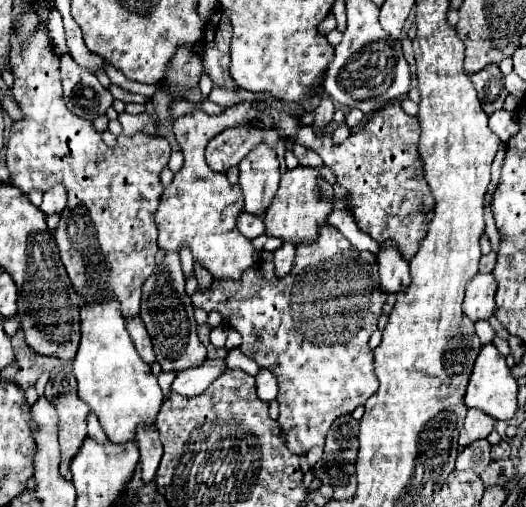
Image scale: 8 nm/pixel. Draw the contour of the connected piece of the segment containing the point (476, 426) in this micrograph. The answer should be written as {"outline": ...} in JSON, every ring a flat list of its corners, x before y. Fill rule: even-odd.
{"outline":[[468,409,468,415,466,415,458,441,462,447,466,447,478,439,488,437,492,433,492,429,494,429,494,419,490,419,486,413,482,413,478,409]]}

